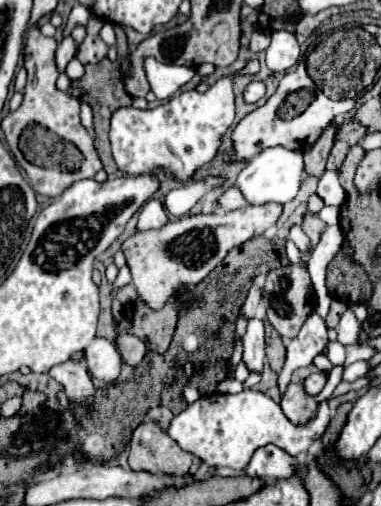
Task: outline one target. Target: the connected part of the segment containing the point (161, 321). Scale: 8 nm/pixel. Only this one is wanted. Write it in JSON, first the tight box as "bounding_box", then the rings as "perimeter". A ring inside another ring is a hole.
{"bounding_box":[112,285,178,355],"perimeter":[[[124,285],[122,289],[118,289],[118,293],[116,293],[114,299],[112,299],[112,317],[114,317],[116,325],[118,325],[124,333],[130,333],[130,335],[142,339],[142,343],[146,345],[148,351],[156,351],[156,353],[160,353],[160,355],[164,355],[164,353],[168,351],[168,345],[170,345],[170,341],[172,341],[172,335],[174,335],[174,329],[176,329],[176,319],[178,319],[176,309],[178,309],[176,297],[172,297],[172,299],[164,305],[164,309],[160,309],[160,311],[148,309],[148,307],[140,301],[140,297],[138,297],[138,293],[136,293],[136,289],[134,289],[132,285]]]}

